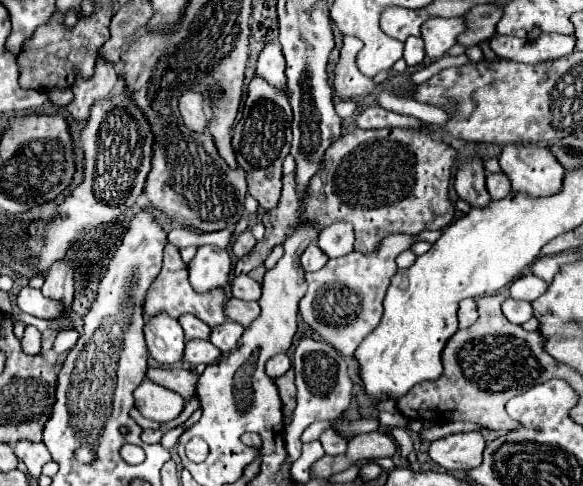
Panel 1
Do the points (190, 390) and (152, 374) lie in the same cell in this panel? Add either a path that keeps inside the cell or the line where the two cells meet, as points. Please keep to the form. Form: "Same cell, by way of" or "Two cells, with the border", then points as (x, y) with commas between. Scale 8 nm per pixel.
Same cell, by way of (171, 379)

